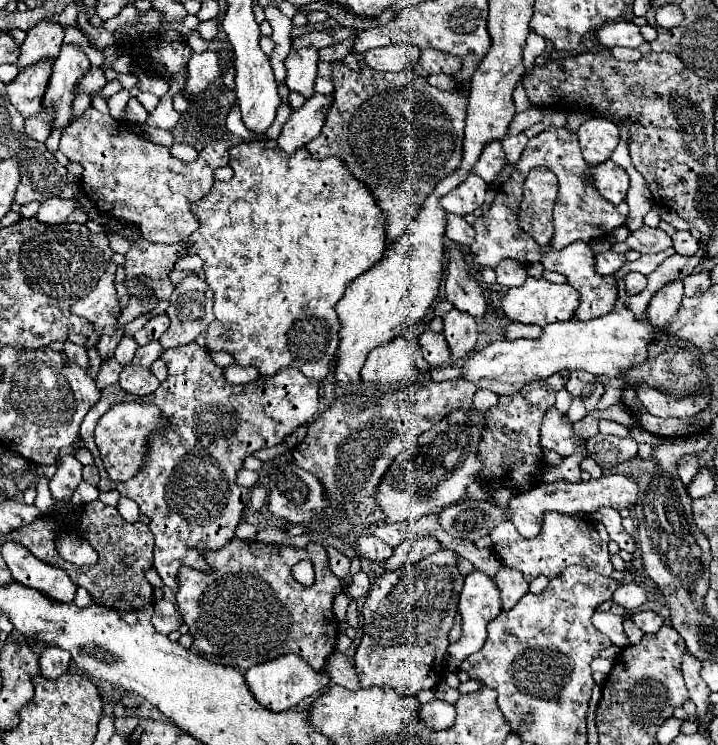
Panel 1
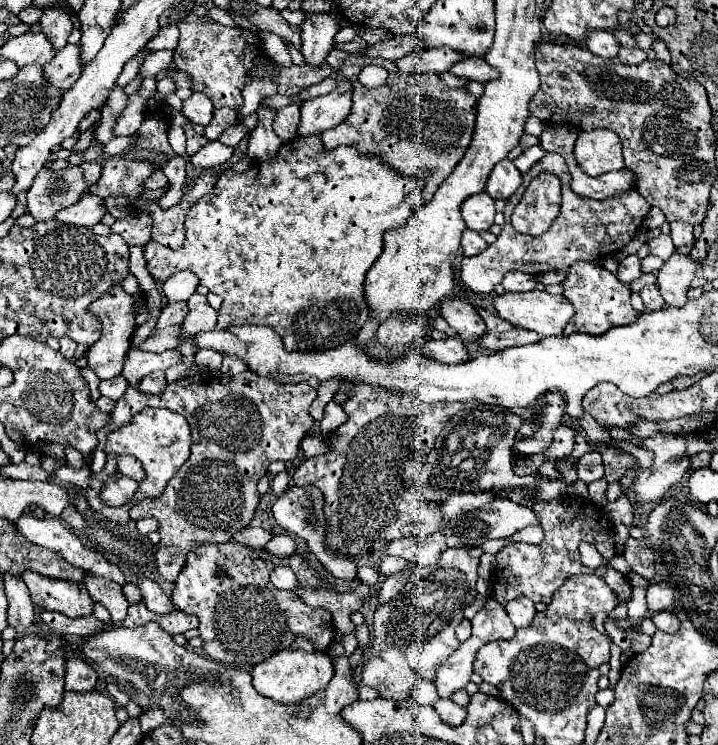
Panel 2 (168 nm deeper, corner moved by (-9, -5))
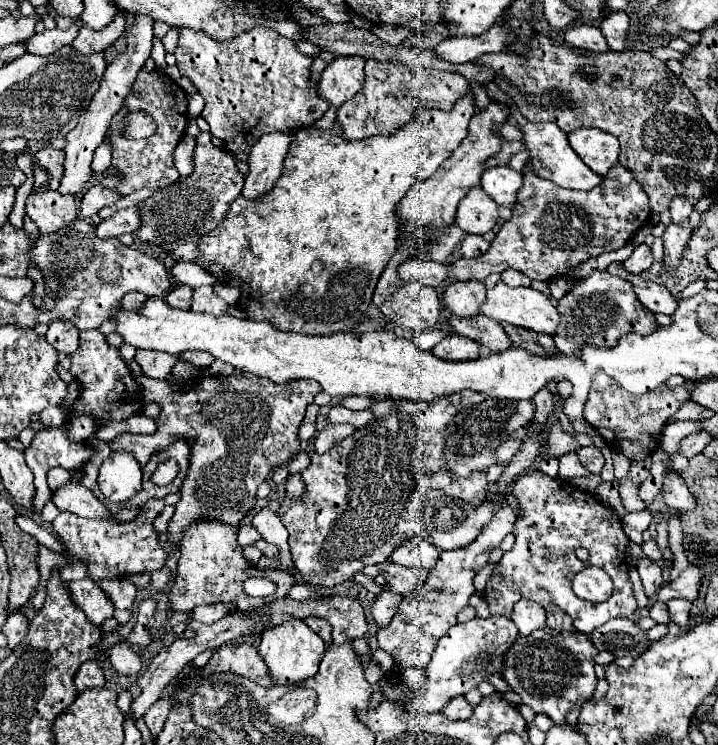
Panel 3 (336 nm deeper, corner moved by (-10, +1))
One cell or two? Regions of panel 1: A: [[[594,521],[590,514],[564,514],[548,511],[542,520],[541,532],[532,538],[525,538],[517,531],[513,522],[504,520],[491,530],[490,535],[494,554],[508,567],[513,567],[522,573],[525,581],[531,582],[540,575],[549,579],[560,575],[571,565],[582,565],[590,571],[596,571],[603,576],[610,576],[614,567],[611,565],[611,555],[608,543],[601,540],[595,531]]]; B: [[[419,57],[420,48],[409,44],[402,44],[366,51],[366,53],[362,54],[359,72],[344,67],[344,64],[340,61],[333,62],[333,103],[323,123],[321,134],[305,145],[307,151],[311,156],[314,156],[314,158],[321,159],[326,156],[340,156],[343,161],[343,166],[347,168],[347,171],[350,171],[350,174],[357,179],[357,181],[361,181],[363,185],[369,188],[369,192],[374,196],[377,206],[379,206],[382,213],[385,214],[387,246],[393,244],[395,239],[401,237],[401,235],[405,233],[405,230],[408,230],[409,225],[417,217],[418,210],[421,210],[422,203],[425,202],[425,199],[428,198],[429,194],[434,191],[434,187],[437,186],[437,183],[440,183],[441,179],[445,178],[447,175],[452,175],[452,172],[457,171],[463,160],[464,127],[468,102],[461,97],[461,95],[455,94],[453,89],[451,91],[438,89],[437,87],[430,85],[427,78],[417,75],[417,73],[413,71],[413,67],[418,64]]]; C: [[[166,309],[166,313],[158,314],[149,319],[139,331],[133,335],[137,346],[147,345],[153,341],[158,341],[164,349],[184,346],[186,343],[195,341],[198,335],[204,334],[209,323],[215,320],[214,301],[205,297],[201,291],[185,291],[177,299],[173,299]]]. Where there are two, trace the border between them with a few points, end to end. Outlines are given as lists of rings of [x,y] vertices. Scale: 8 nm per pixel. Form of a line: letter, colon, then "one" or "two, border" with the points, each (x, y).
A: one
B: two, border (361, 65), (363, 64), (381, 71), (412, 69)
C: two, border (166, 313), (169, 323), (158, 339)

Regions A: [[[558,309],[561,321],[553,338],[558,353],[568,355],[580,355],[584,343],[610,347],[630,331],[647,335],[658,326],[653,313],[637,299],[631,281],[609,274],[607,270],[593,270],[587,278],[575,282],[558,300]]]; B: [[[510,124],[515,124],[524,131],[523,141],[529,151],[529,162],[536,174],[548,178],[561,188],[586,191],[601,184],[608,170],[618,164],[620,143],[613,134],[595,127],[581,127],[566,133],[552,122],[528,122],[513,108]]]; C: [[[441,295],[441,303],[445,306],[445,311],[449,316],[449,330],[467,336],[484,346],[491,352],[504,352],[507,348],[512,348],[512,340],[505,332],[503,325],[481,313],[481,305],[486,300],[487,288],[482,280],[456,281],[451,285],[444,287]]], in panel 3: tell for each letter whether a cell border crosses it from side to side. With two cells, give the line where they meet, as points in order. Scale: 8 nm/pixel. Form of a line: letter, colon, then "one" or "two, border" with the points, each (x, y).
A: one
B: two, border (568, 133), (567, 140), (570, 147), (596, 173), (603, 176)
C: two, border (481, 313), (472, 317), (449, 315)

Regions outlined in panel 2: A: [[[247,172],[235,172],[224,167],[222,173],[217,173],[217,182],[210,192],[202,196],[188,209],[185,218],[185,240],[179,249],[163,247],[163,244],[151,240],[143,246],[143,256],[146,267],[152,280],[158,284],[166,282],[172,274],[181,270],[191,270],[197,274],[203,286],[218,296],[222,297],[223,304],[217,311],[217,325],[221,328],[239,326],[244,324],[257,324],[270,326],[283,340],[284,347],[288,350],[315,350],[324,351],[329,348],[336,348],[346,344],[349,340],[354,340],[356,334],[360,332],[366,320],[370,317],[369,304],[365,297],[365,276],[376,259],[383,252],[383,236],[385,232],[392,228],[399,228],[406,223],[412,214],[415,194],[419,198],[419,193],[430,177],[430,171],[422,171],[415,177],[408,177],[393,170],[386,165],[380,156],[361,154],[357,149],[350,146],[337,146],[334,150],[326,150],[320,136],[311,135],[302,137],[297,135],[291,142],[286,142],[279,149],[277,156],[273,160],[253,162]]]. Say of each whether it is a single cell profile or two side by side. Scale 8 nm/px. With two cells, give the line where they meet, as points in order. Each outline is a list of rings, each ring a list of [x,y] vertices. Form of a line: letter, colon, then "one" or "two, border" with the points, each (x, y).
A: one

